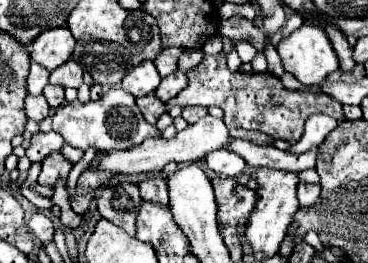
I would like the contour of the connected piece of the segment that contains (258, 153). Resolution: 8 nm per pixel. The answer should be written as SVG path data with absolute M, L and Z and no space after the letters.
M235 139L229 147L231 151L243 155L247 165L251 167L269 167L269 169L281 169L281 171L303 171L303 169L313 169L315 159L317 159L317 149L309 149L305 153L289 153L281 151L277 147L261 147L253 145L251 141Z

